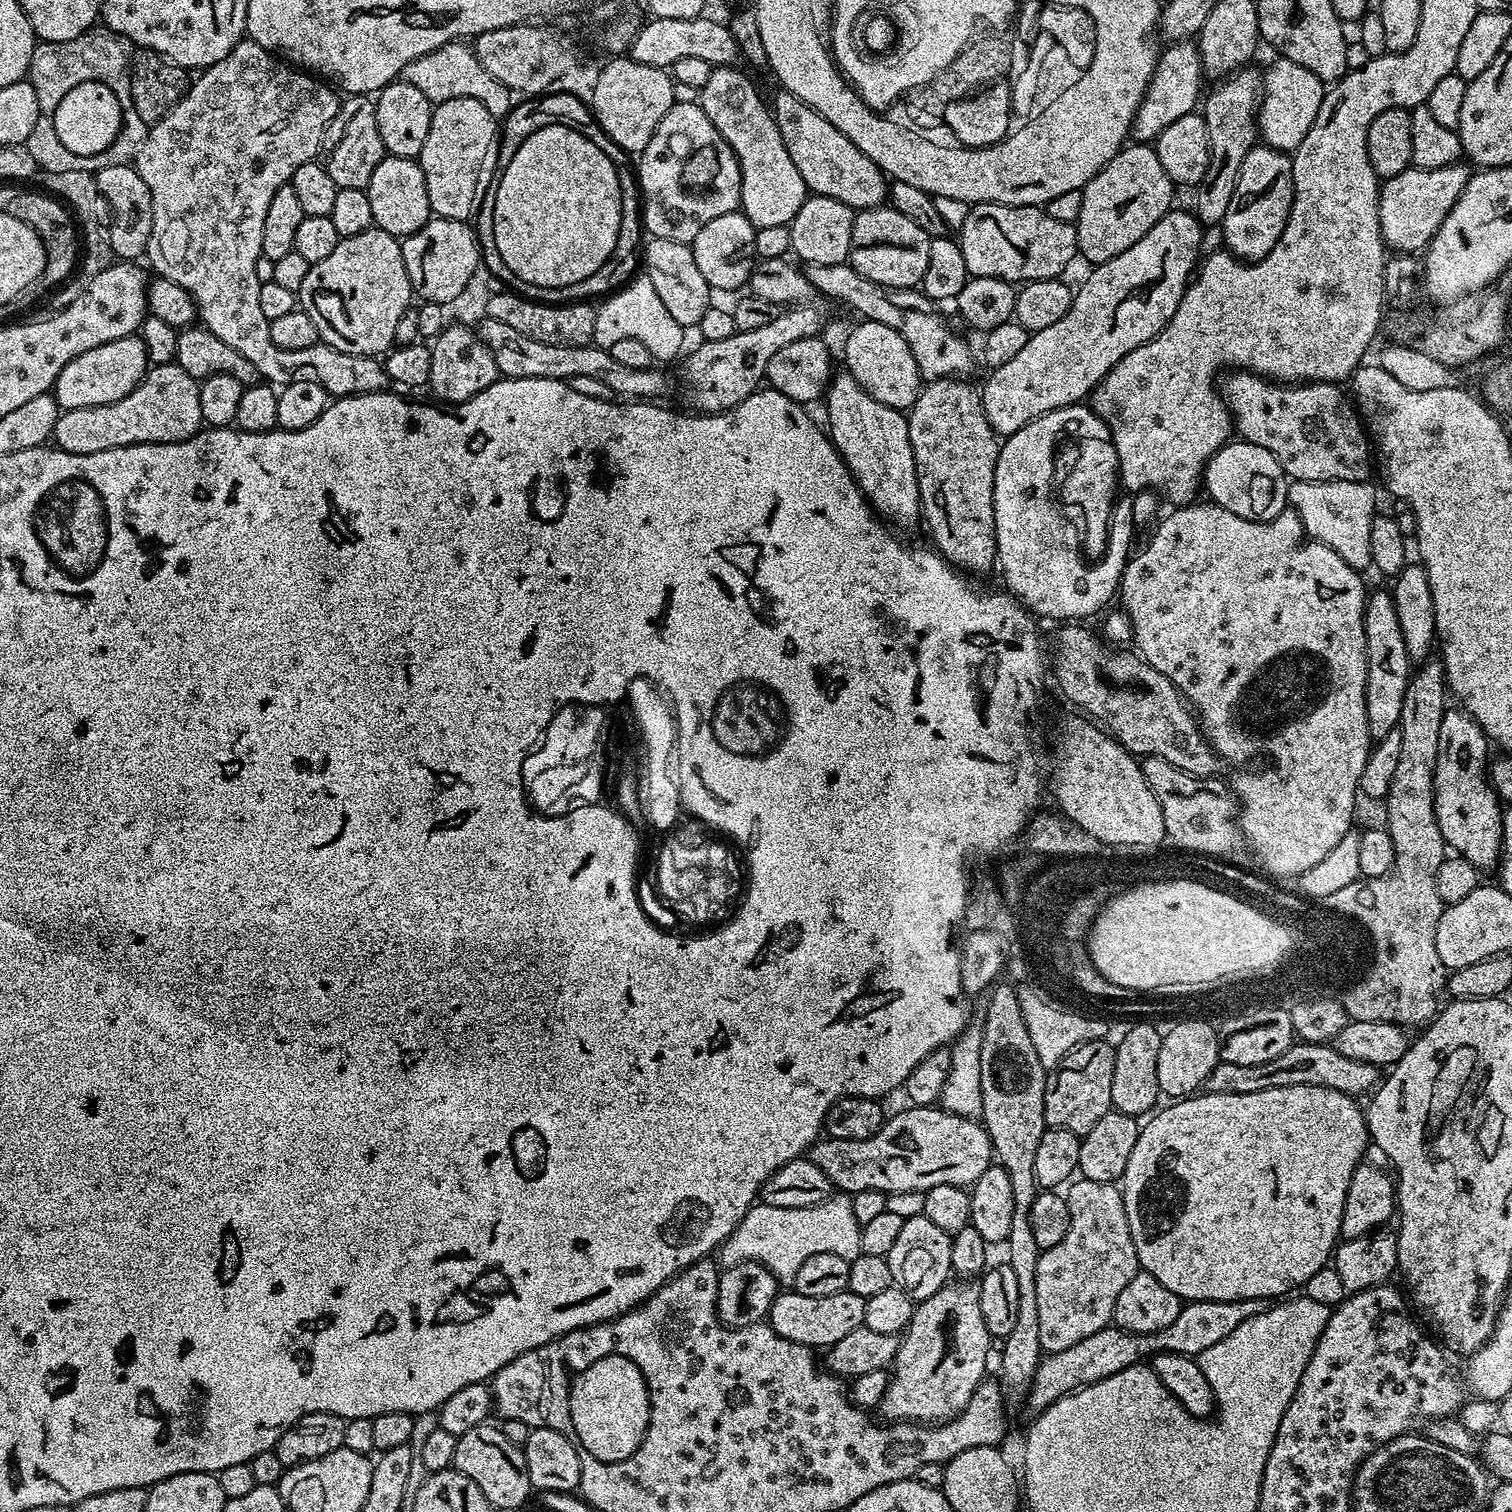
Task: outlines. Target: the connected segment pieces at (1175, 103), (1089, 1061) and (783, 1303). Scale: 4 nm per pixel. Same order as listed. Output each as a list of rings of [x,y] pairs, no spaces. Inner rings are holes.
[[[1191,39],[1177,40],[1167,45],[1168,49],[1161,51],[1156,58],[1156,69],[1152,75],[1151,82],[1148,83],[1146,94],[1142,98],[1142,102],[1136,111],[1136,117],[1132,120],[1130,129],[1131,135],[1140,142],[1152,142],[1158,134],[1162,134],[1162,130],[1166,130],[1166,126],[1170,126],[1170,122],[1174,122],[1178,118],[1197,111],[1198,105],[1202,100],[1202,91],[1200,92],[1200,83],[1206,80],[1204,75],[1204,67],[1200,64],[1200,49]]]
[[[1107,1039],[1088,1040],[1078,1045],[1047,1073],[1045,1082],[1045,1125],[1070,1130],[1083,1137],[1102,1118],[1113,1111],[1110,1082],[1114,1079],[1115,1047]]]
[[[794,1290],[787,1291],[781,1291],[776,1295],[766,1320],[779,1336],[792,1344],[801,1344],[813,1350],[827,1350],[834,1342],[846,1338],[850,1330],[864,1327],[865,1297],[846,1291],[842,1294],[830,1294],[827,1298],[809,1298],[808,1295],[798,1294]]]

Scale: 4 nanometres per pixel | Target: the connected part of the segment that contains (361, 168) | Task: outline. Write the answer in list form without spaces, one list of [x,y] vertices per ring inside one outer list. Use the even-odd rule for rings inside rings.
[[[368,94],[349,95],[341,103],[338,114],[334,114],[320,143],[320,156],[326,174],[334,178],[337,188],[367,189],[370,177],[385,155],[382,134],[378,134],[375,99]]]

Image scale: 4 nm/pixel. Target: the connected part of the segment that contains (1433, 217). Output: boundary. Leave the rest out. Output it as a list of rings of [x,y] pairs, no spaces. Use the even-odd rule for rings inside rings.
[[[1461,162],[1438,170],[1413,166],[1402,174],[1383,181],[1380,185],[1378,218],[1385,245],[1396,254],[1416,254],[1427,249],[1438,226],[1442,226],[1446,214],[1450,214],[1454,202],[1458,202],[1469,175],[1469,165]]]

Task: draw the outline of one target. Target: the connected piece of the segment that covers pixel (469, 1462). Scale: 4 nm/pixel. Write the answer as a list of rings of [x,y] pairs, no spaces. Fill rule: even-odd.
[[[485,1422],[474,1430],[466,1430],[456,1441],[452,1468],[457,1472],[466,1474],[482,1494],[498,1510],[504,1508],[520,1508],[528,1500],[528,1495],[534,1492],[528,1471],[526,1470],[526,1458],[524,1449],[519,1444],[510,1442],[506,1434],[495,1423]]]

